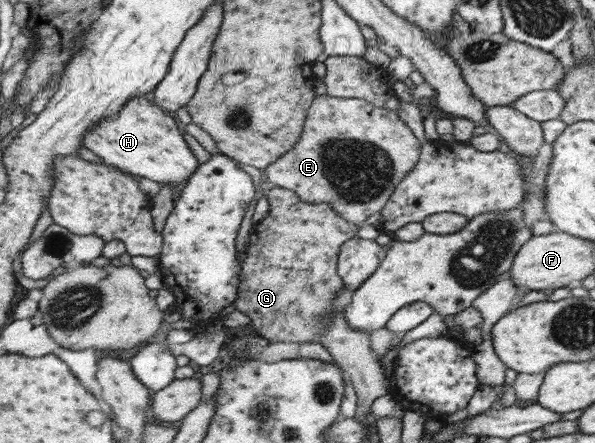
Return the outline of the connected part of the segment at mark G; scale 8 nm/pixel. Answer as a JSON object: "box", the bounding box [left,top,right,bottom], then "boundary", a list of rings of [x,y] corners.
{"box":[234,186,360,342],"boundary":[[[273,186],[267,195],[269,205],[268,215],[260,222],[254,224],[254,227],[250,234],[250,242],[247,246],[246,253],[247,258],[244,259],[243,269],[244,275],[240,278],[242,289],[240,295],[234,306],[237,310],[245,314],[245,319],[252,320],[256,327],[256,332],[260,336],[267,338],[271,342],[313,342],[319,341],[322,334],[330,327],[330,322],[334,319],[335,300],[337,300],[337,294],[344,286],[344,280],[339,273],[340,252],[346,242],[349,242],[352,238],[357,236],[360,225],[349,222],[345,217],[341,216],[336,209],[326,203],[321,204],[309,204],[308,201],[303,201],[295,191]]]}

